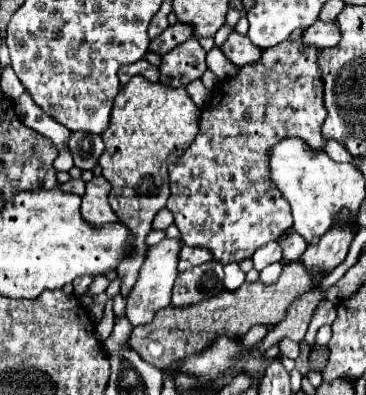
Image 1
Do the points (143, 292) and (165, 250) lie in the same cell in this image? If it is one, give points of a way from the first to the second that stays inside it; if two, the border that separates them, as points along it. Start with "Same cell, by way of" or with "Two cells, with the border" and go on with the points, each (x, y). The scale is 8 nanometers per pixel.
Same cell, by way of (160, 269)

